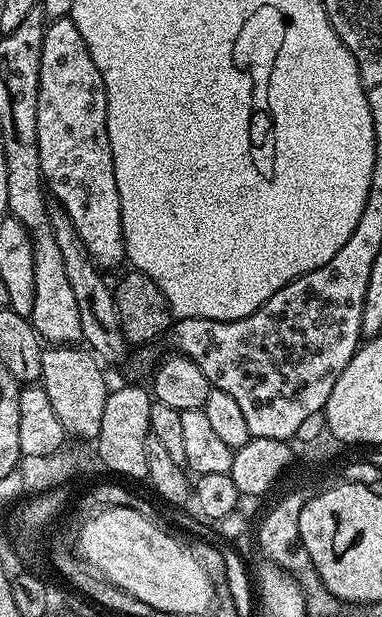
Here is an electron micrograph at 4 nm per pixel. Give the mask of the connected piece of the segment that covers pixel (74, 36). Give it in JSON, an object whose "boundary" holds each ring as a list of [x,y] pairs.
{"boundary":[[[70,18],[50,21],[43,34],[37,150],[46,191],[69,214],[92,263],[103,270],[124,263],[121,202],[109,146],[105,82],[85,46],[85,38],[81,38],[81,30]]]}

